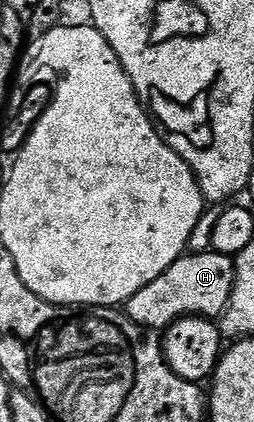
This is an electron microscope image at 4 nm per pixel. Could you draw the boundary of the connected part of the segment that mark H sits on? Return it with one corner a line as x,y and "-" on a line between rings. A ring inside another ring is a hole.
186,252
163,275
156,277
147,287
135,291
131,299
127,299
123,312
135,323
145,329
164,330
180,317
220,318
231,299
231,291
235,283
234,258
227,253

